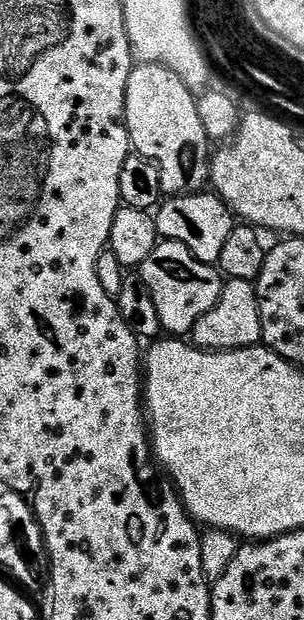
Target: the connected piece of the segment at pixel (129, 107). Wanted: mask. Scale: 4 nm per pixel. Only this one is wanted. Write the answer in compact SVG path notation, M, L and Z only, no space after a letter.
M139 63L132 68L125 95L125 115L131 148L159 168L164 194L197 193L208 184L209 138L197 111L197 97L169 67Z

